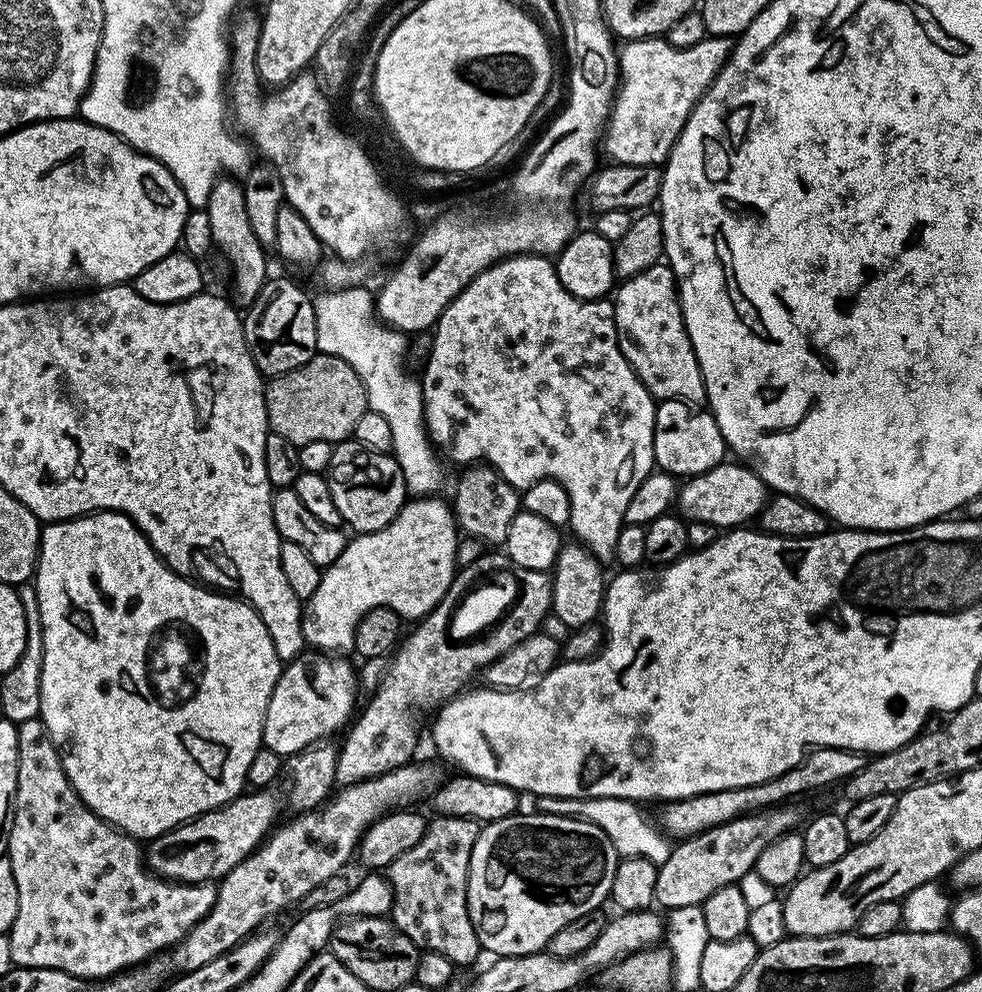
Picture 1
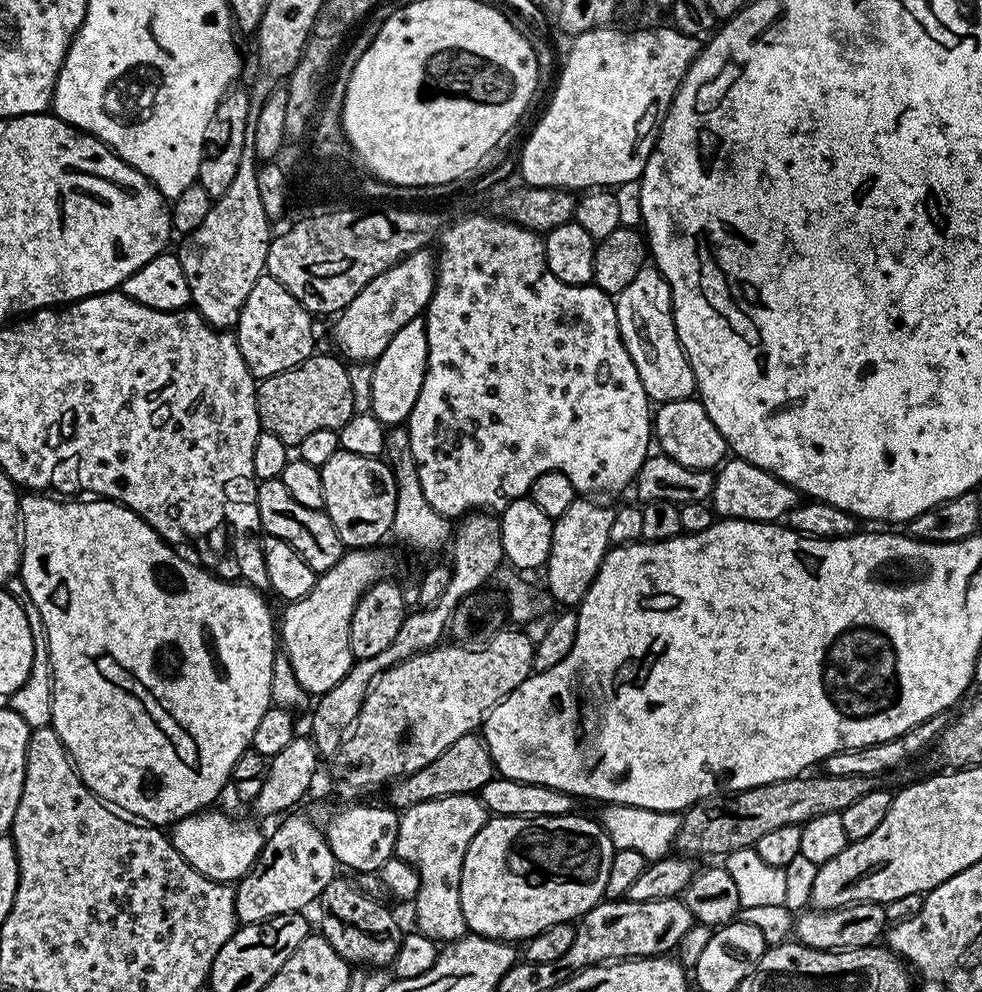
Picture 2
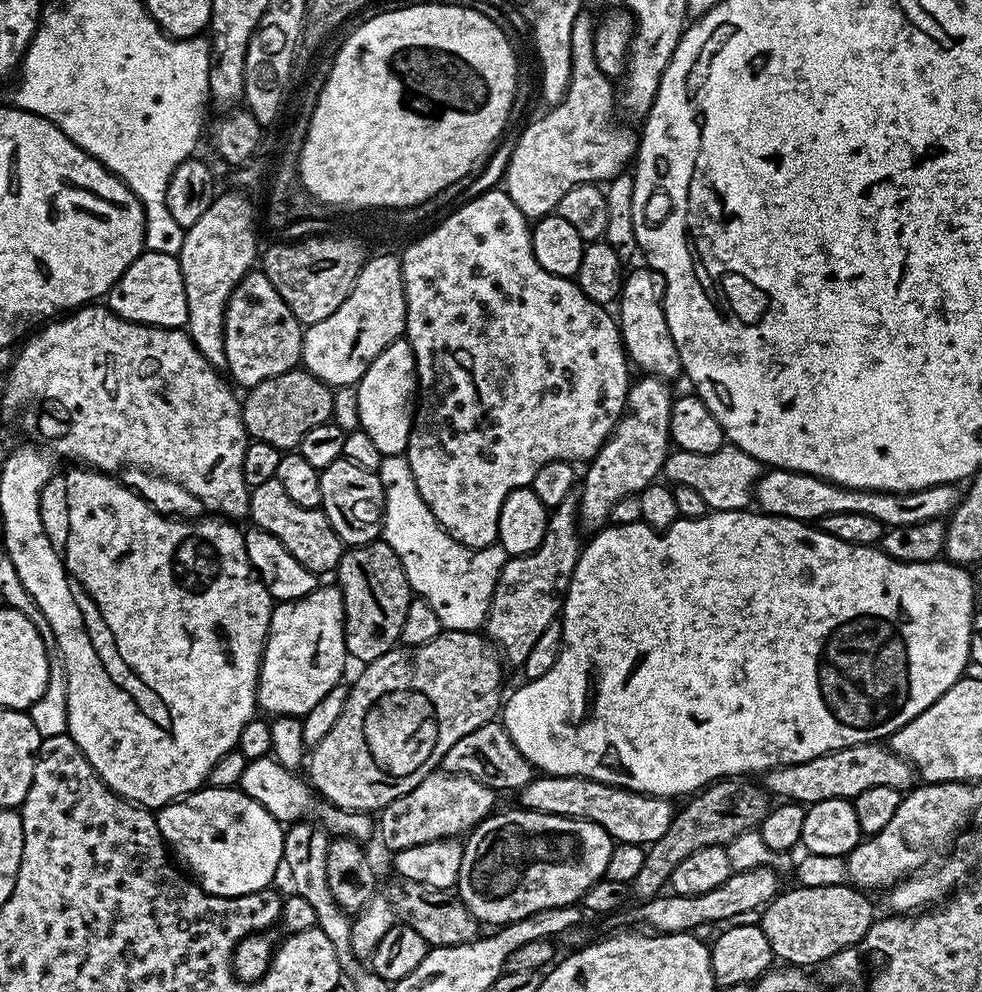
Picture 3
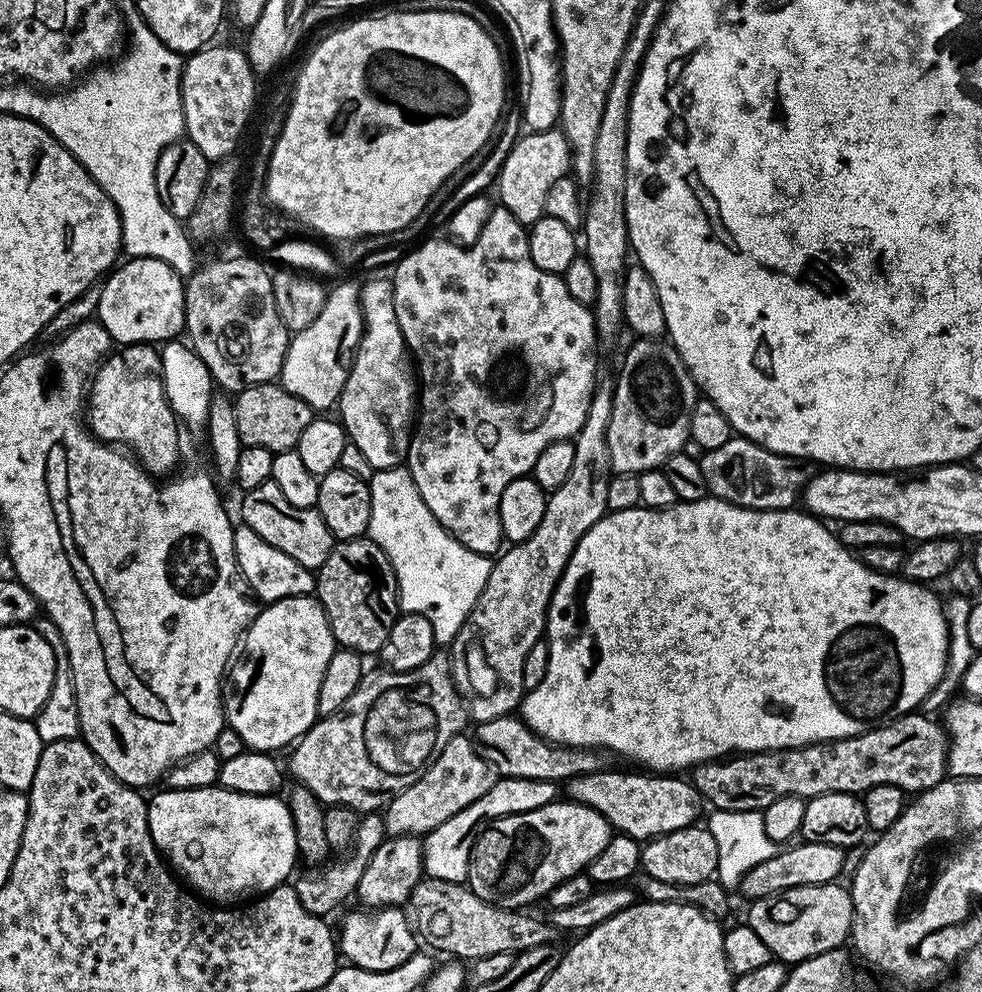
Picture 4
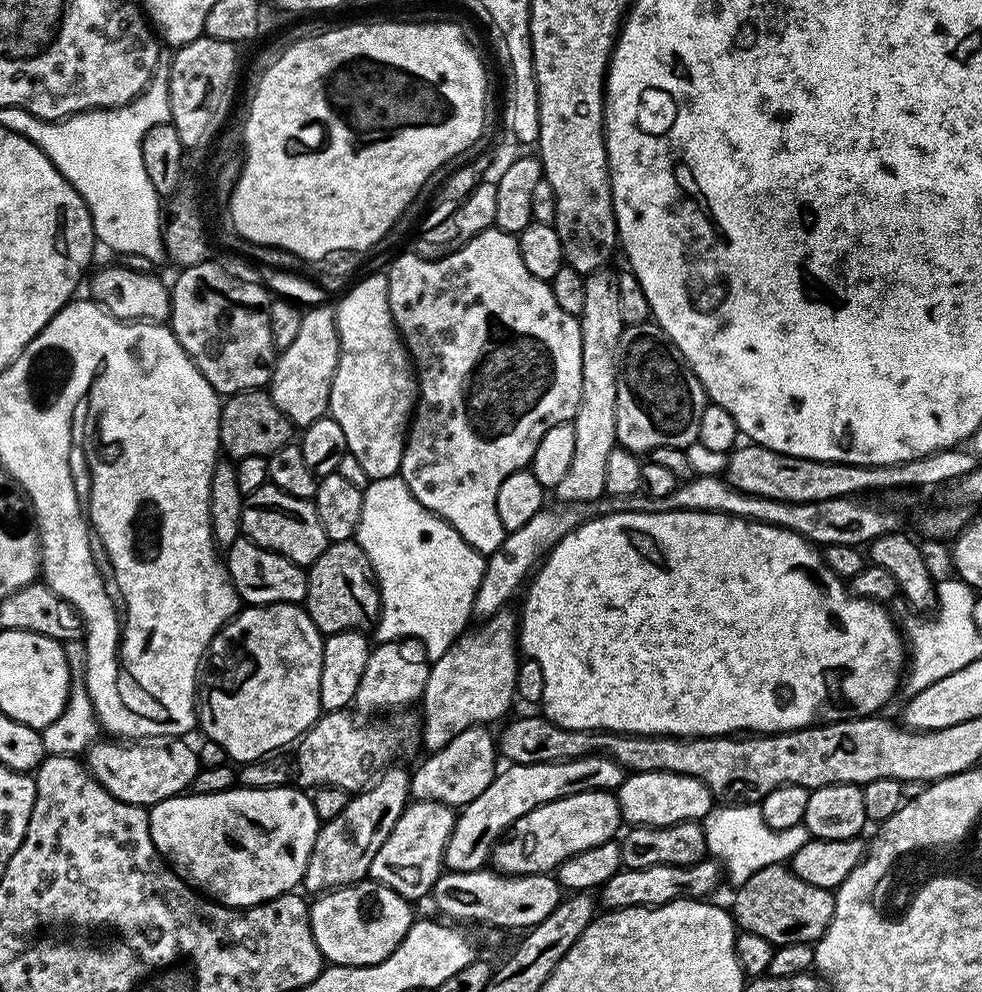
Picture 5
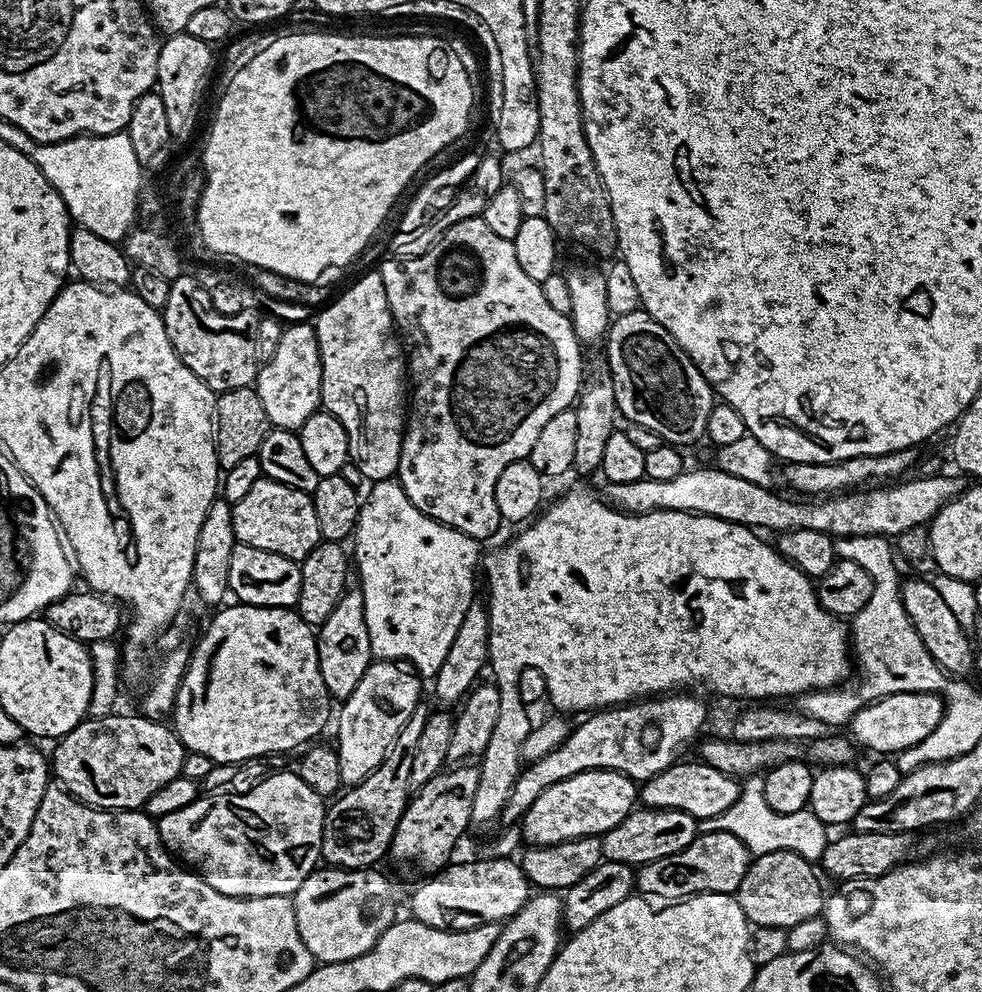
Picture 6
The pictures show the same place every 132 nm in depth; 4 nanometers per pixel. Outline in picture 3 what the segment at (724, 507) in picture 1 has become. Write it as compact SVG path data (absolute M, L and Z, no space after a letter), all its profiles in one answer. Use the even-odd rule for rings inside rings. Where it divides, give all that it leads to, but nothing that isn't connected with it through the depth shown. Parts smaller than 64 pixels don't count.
M773 468L765 471L756 484L754 504L766 516L818 522L830 514L866 514L870 518L878 518L878 522L888 528L894 528L948 518L961 501L962 492L958 489L956 484L939 484L913 492L871 492L861 488L844 488L805 472L787 472L785 468Z

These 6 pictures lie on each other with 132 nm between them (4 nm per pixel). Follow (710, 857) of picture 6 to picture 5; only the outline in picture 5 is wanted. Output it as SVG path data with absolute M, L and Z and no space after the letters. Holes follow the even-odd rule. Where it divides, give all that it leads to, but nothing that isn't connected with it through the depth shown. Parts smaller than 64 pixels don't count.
M711 858L699 860L697 864L686 866L646 866L645 868L625 868L615 872L604 887L599 889L598 900L605 909L651 908L657 904L669 904L671 900L690 900L711 897L716 883L722 880L722 869Z

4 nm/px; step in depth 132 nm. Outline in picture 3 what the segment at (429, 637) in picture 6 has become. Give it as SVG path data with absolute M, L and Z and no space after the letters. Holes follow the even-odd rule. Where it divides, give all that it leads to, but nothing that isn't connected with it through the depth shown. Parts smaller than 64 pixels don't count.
M407 455L383 457L378 475L384 487L382 539L398 554L413 593L433 608L441 629L450 632L483 629L494 586L502 566L510 559L507 550L498 542L488 548L467 548L458 543L437 522L430 506L422 502Z

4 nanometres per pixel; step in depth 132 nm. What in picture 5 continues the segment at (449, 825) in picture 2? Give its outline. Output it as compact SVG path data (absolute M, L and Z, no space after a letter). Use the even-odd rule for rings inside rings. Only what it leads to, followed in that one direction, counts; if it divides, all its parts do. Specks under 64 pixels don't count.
M484 726L467 728L462 734L455 736L442 750L425 755L425 760L411 773L411 795L416 800L429 800L439 804L447 804L459 810L464 805L474 802L478 794L490 786L490 782L498 774L495 760L498 760L498 744Z

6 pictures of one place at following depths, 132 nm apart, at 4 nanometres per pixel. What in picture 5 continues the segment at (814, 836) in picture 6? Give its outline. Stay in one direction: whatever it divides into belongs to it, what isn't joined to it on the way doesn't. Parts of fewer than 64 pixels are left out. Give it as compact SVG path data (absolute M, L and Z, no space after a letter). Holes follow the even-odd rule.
M730 804L713 807L712 811L702 821L707 855L717 861L726 880L732 886L739 886L746 882L746 878L753 876L771 864L784 864L791 861L795 852L802 850L810 839L803 824L794 826L790 830L774 830L766 826L760 813L759 804Z

